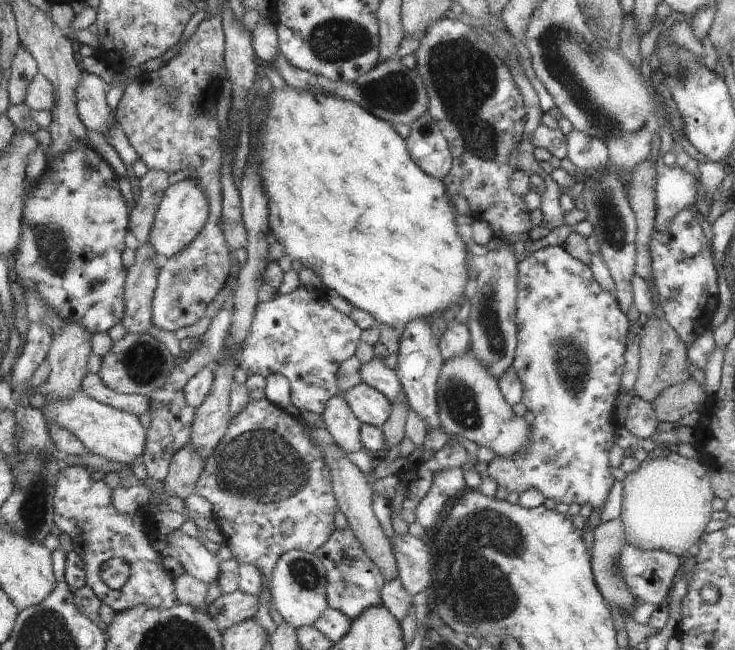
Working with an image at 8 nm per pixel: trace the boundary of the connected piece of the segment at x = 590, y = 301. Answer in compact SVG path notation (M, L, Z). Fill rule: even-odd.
M549 245L522 258L519 263L518 347L512 366L523 384L522 403L534 416L531 442L513 458L495 456L485 472L508 493L521 495L523 490L535 488L555 504L587 504L601 511L614 481L609 474L607 454L614 445L613 434L618 429L614 423L615 398L622 391L620 376L629 326L625 313L619 310L615 294L603 292L591 278L581 278L581 272L590 271L587 267L571 258L563 246Z

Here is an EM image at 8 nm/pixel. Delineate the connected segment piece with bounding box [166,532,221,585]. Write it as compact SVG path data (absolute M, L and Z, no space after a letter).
M181 532L177 538L166 538L172 548L172 555L177 557L181 564L195 578L205 584L215 584L220 576L221 560L217 554L209 552L201 538L190 537Z

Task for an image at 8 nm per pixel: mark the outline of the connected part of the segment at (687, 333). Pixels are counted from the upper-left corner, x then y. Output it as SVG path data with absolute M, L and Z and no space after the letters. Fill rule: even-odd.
M695 206L685 207L677 216L673 216L665 232L654 230L647 244L651 256L651 284L655 286L663 318L686 349L710 328L719 294L710 243L703 235L696 213ZM672 290L676 293L673 294Z

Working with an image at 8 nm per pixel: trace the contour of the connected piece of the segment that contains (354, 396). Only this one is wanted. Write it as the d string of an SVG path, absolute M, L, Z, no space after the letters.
M361 383L347 390L343 396L363 425L383 427L388 422L393 410L392 401L379 389Z

